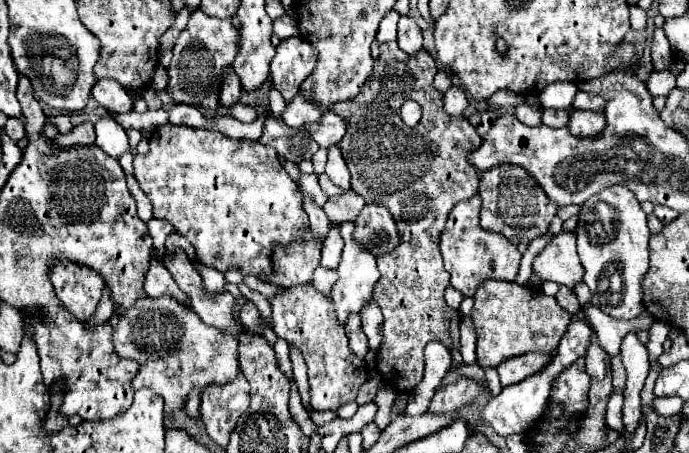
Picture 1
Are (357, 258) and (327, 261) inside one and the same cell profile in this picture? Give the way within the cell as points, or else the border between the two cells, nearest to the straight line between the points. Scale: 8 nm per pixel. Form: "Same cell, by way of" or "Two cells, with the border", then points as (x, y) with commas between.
Two cells, with the border (336, 269), (340, 264), (343, 248), (345, 245), (344, 239), (342, 239), (342, 234), (339, 230), (339, 225)

